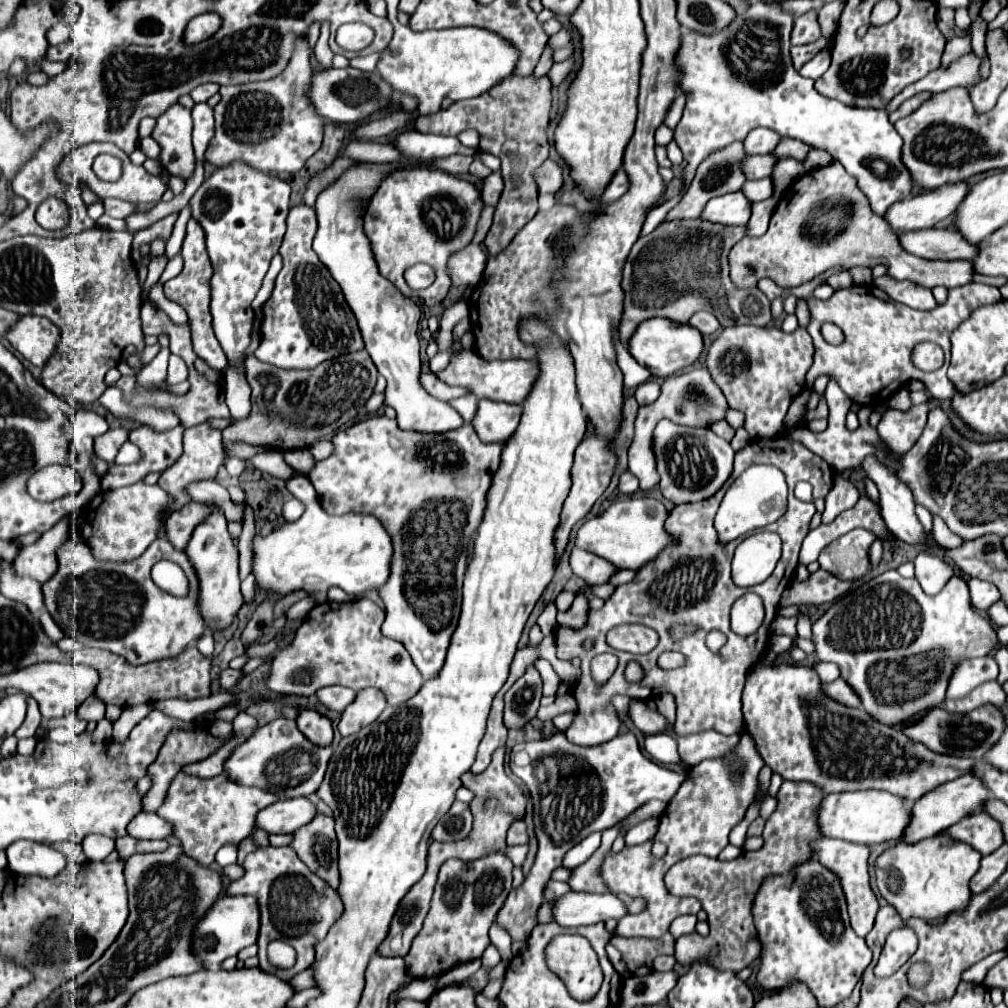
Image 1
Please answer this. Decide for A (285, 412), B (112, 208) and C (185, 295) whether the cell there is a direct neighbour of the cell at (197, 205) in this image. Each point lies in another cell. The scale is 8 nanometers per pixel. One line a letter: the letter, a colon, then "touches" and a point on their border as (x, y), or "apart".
A: touches (245, 365)
B: apart
C: touches (210, 290)

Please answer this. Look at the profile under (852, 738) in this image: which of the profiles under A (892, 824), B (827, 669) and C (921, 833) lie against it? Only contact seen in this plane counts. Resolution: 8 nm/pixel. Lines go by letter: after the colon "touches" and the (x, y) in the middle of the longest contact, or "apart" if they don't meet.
A: touches (874, 788)
B: touches (816, 673)
C: touches (942, 784)

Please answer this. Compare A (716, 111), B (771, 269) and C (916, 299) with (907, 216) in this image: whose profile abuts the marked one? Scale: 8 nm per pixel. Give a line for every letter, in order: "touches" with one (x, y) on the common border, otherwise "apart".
A: touches (895, 202)
B: touches (889, 224)
C: apart

